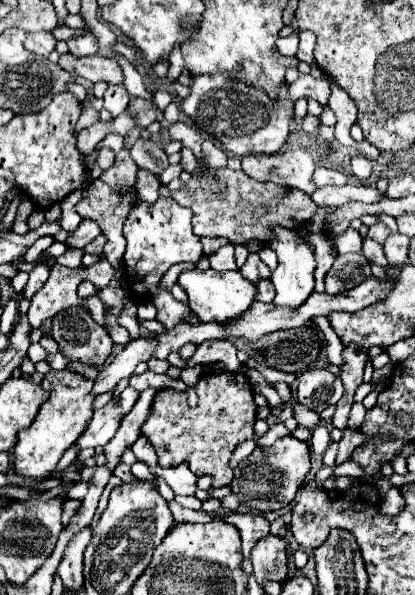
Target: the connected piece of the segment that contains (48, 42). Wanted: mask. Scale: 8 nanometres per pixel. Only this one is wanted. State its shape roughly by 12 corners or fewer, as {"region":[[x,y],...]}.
{"region":[[52,31],[28,33],[24,47],[48,57],[58,39]]}

